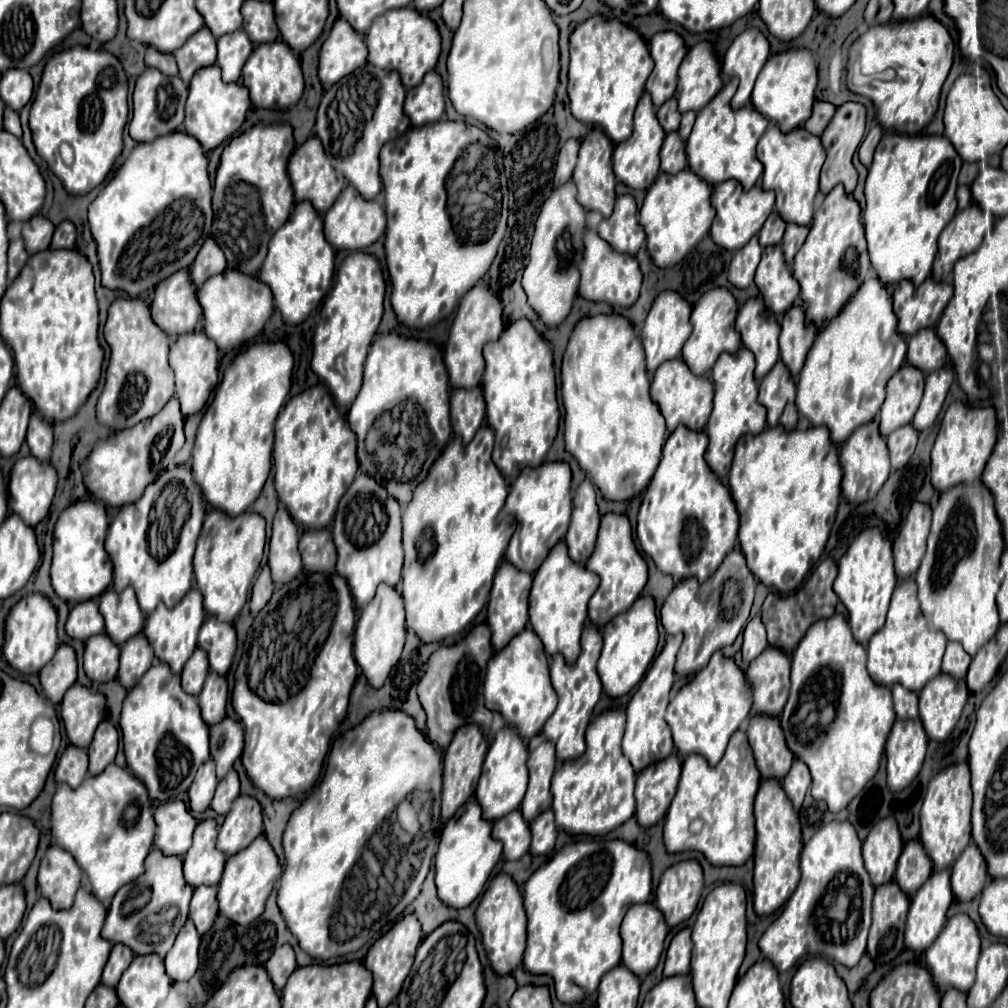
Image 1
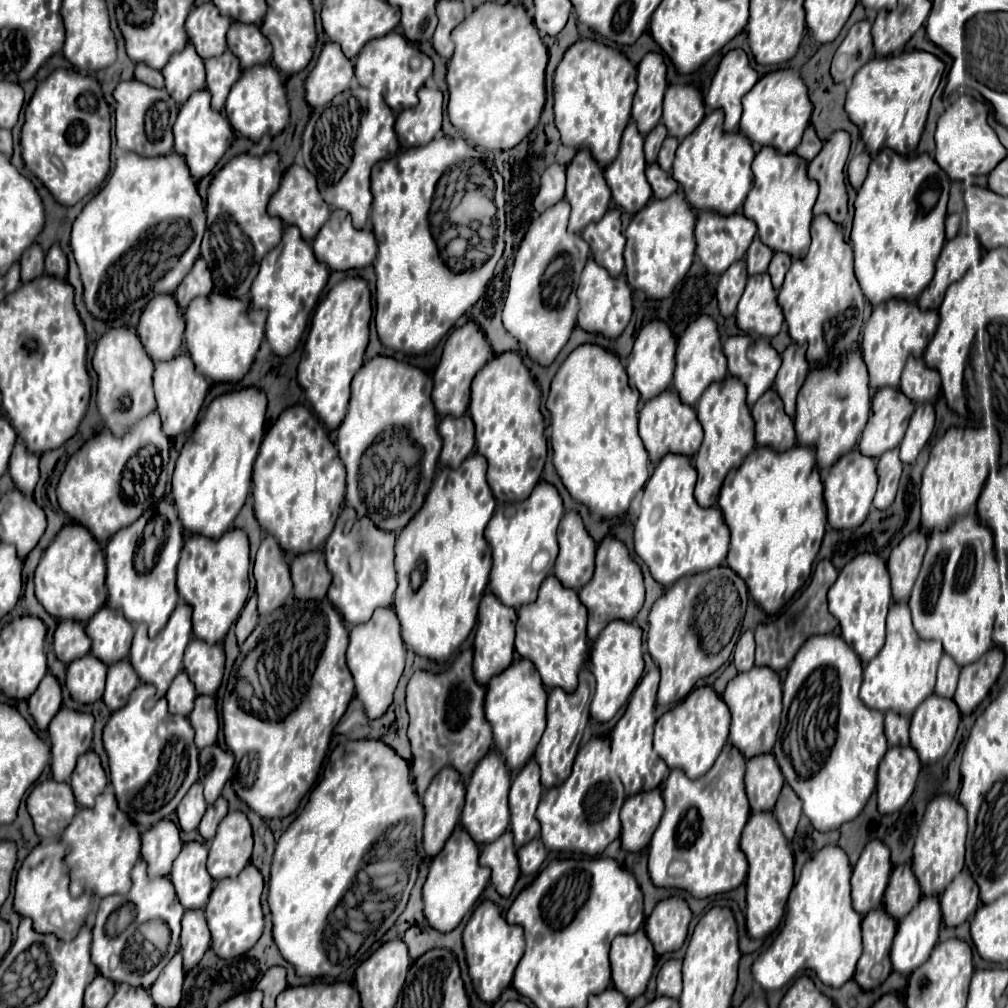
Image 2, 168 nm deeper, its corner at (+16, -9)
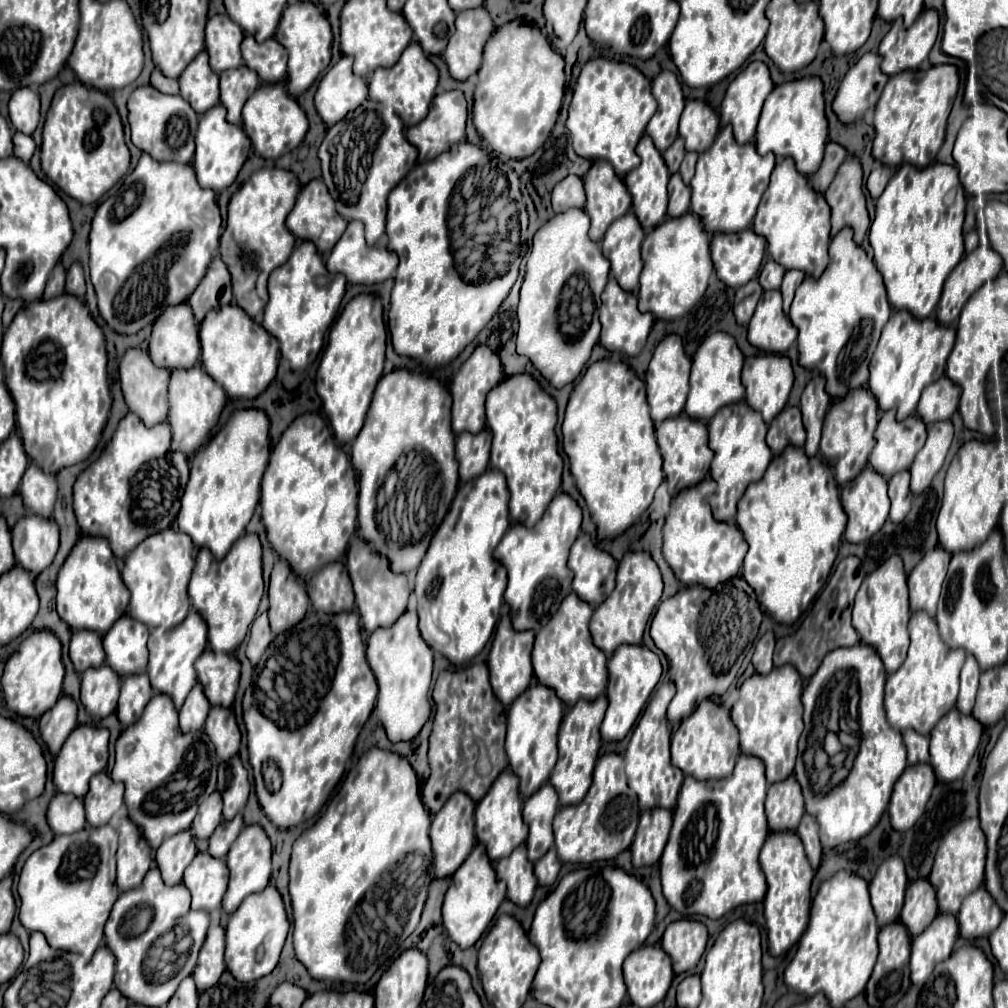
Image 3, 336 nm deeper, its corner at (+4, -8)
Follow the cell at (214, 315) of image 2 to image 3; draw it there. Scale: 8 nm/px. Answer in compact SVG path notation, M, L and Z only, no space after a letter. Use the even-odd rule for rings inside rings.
M236 304L222 306L220 310L210 310L206 314L204 322L200 322L200 344L202 344L202 366L226 390L230 398L256 398L260 392L266 390L266 386L276 376L276 366L278 366L276 338L272 338L272 334L268 334L260 324L256 324Z

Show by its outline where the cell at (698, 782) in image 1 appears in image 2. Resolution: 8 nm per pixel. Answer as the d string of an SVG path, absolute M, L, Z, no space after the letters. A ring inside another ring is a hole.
M730 743L724 745L714 767L700 779L688 779L680 769L670 771L666 785L662 787L662 799L666 809L650 841L648 871L650 871L650 881L656 887L682 889L696 899L708 899L712 895L738 889L746 881L748 861L746 855L740 851L740 835L750 817L750 805L744 791L744 771L746 771L744 755L740 755L740 751L736 751L736 747L732 747ZM674 863L682 865L684 869L674 871Z

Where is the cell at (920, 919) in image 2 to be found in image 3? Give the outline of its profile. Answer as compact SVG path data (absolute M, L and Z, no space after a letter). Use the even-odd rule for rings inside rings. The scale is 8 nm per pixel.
M938 914L932 920L932 926L912 938L912 956L910 956L910 978L916 986L924 986L934 966L946 960L958 938L958 922L954 914Z

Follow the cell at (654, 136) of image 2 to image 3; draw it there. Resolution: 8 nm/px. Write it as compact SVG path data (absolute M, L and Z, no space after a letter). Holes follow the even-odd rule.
M678 136L676 138L676 142L672 142L672 146L668 146L668 150L664 150L662 152L662 158L664 158L664 162L666 162L666 166L668 166L668 170L674 174L674 172L678 172L678 166L680 166L680 162L682 162L682 158L684 158L684 140Z

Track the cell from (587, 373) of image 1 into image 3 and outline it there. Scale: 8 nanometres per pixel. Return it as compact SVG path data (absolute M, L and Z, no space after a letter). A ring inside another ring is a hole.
M610 358L596 360L584 370L570 394L562 422L562 436L564 452L570 460L570 472L586 500L600 538L614 538L622 534L650 506L654 490L664 480L662 458L654 438L654 422L646 402L646 384L636 378L636 374L624 362L612 362Z

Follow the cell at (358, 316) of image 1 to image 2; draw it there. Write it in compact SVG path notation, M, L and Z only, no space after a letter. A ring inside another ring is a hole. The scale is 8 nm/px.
M350 277L334 285L314 311L302 361L298 365L298 383L304 389L306 399L310 401L316 417L328 429L338 429L346 417L350 401L350 383L364 363L364 351L370 335L370 317L370 289L368 283L358 277Z

